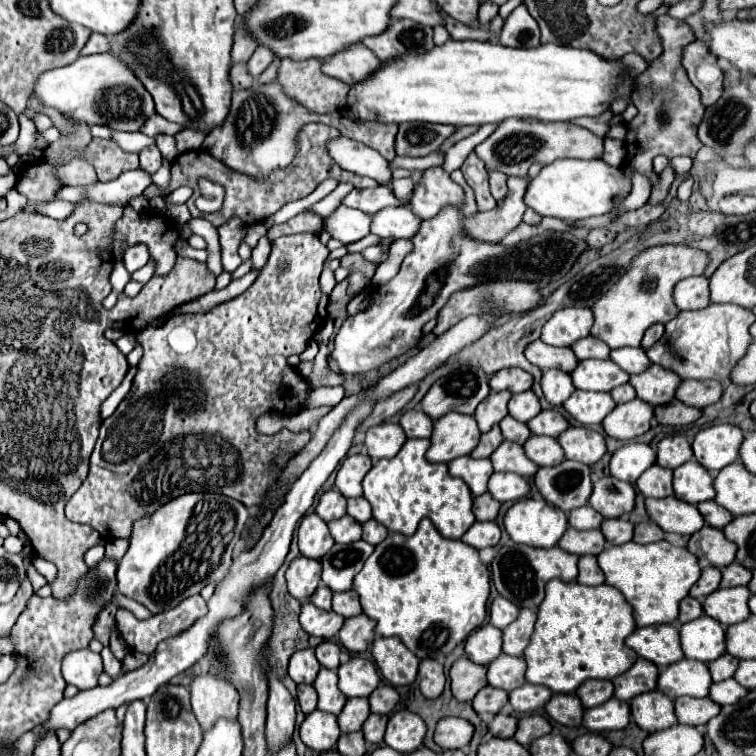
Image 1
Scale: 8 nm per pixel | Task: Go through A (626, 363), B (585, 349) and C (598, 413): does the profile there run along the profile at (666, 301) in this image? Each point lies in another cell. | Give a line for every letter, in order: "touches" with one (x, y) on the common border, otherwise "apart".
A: touches (625, 346)
B: touches (601, 340)
C: apart

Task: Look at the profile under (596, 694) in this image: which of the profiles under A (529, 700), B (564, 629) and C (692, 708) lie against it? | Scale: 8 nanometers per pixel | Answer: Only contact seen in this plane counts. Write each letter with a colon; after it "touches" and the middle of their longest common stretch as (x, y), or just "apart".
A: apart
B: touches (592, 678)
C: apart

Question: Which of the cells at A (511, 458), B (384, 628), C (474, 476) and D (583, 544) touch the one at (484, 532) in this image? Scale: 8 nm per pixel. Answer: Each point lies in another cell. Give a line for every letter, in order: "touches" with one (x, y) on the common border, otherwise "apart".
A: apart
B: touches (468, 545)
C: apart
D: apart

